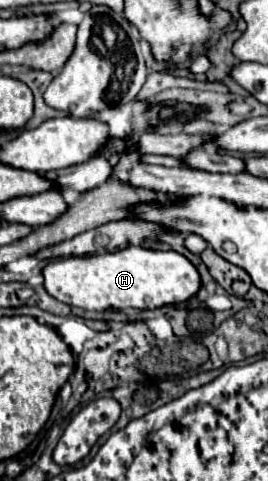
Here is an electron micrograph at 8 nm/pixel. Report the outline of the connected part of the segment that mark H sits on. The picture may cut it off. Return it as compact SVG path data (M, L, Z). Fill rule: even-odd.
M126 247L114 253L88 257L62 257L44 267L44 289L58 301L80 309L158 309L184 303L200 289L198 269L176 251Z

